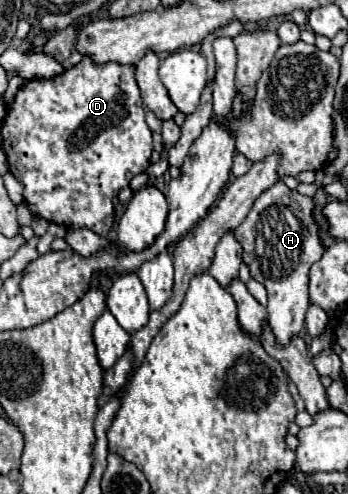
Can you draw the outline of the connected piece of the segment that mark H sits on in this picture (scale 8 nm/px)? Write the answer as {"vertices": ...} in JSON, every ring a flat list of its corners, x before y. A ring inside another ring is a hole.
{"vertices":[[277,181,255,199,249,215,235,229,235,239,243,247,243,263,249,267,251,277,267,289,267,317,279,347,289,345,289,341,305,327,305,311,309,307,309,267,323,255,311,209,311,197,299,195,297,191,287,189,283,181]]}

